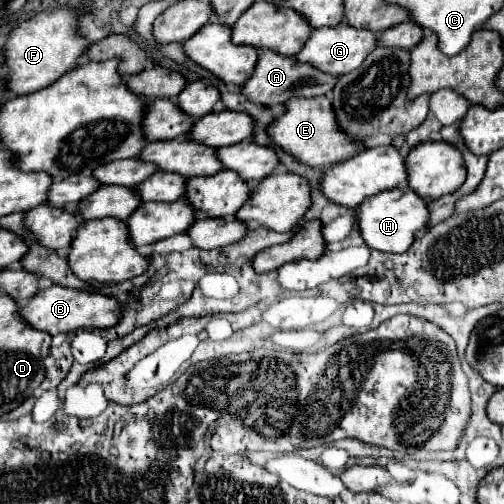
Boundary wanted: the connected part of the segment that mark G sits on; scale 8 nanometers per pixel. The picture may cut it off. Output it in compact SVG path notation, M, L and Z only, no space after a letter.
M340 22L338 26L332 26L332 28L326 26L326 28L314 30L308 42L304 44L304 48L296 54L296 58L300 62L310 62L324 72L340 76L356 70L364 62L364 58L378 46L376 42L378 36L380 34L372 34L372 30L356 30L354 26L344 26L344 22Z

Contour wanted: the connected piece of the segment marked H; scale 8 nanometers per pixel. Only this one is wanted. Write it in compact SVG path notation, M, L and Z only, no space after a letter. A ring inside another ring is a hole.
M412 188L400 190L384 190L360 204L360 214L358 214L358 226L364 236L364 242L380 252L406 252L410 244L414 242L414 236L418 232L428 230L430 222L430 200L418 196Z

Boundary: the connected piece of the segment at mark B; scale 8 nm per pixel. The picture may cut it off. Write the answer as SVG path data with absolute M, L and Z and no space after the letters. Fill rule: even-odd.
M50 286L46 290L40 290L30 302L28 306L24 304L24 308L20 310L22 318L32 324L38 330L44 330L52 336L60 334L60 332L76 332L82 328L112 328L116 326L116 322L120 322L120 314L122 314L122 306L120 302L116 302L116 298L112 296L104 296L100 292L90 292L90 290L72 290L72 288L64 288L64 286Z

